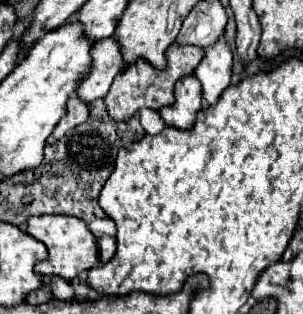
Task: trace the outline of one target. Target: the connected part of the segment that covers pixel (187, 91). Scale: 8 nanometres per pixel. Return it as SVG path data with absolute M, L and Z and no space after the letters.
M189 74L187 78L181 78L181 82L177 82L175 102L171 106L161 108L159 114L167 126L189 130L195 124L195 116L201 108L201 84L193 78L193 74Z

